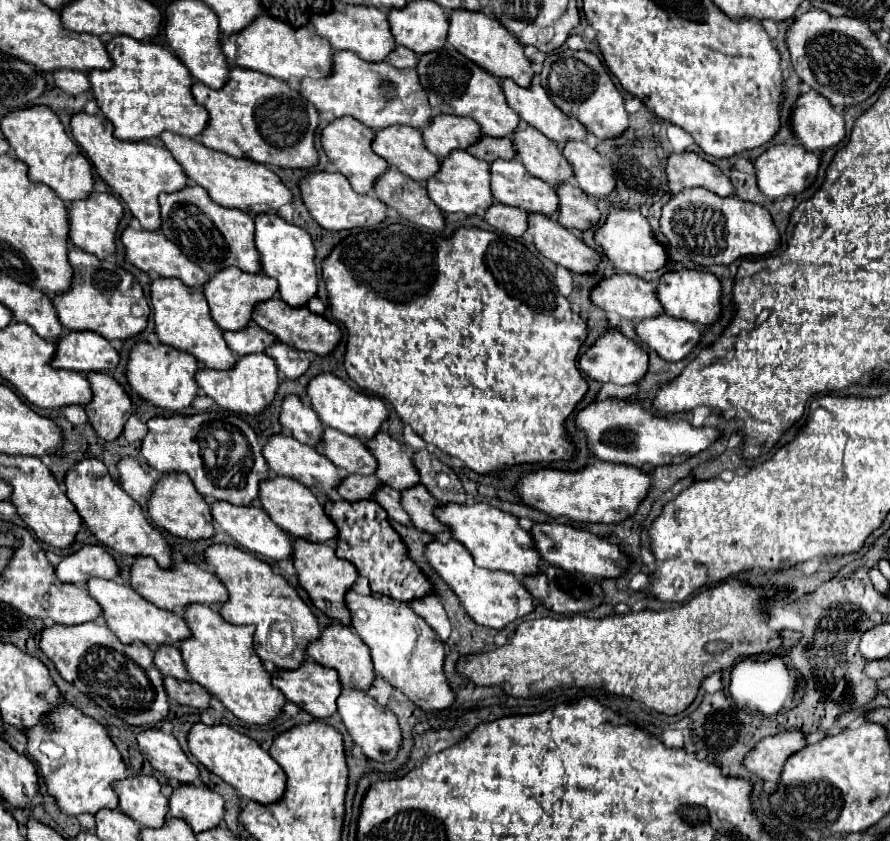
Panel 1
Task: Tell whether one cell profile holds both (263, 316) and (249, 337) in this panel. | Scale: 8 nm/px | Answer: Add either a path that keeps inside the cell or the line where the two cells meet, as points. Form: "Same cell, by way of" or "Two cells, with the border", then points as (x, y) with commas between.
Two cells, with the border (252, 321), (254, 321), (258, 326), (260, 326), (260, 328), (263, 328), (264, 330), (271, 332), (277, 338), (277, 341)

